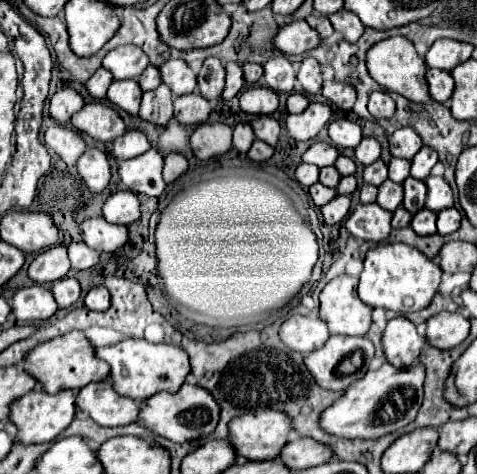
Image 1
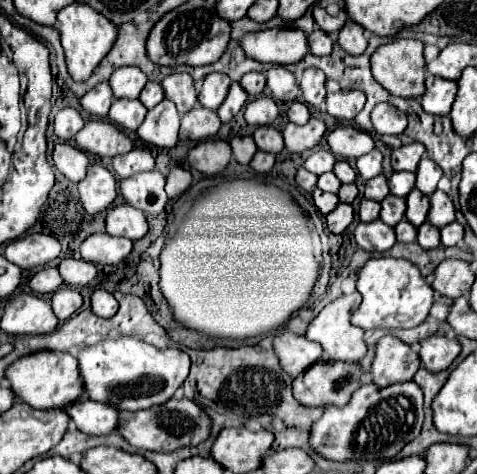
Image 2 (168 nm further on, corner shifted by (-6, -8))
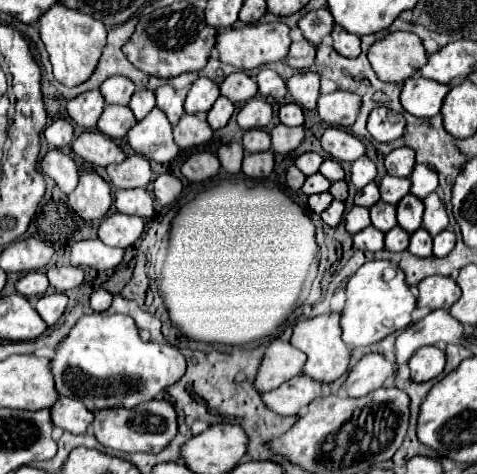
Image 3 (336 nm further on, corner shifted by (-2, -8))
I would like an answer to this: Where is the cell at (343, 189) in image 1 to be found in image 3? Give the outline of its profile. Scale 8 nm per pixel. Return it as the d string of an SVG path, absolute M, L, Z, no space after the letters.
M345 180L333 182L333 184L331 184L331 188L329 188L329 192L331 192L331 196L333 196L335 200L345 202L345 200L347 200L347 182L345 182Z

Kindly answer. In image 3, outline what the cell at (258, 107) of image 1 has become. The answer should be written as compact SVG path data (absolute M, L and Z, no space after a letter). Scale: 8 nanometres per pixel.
M251 98L237 114L237 122L243 130L263 128L271 122L271 118L273 118L273 110L263 98Z

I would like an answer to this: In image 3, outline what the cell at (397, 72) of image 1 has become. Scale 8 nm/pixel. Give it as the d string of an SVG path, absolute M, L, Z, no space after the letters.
M391 32L369 48L369 62L379 80L403 84L427 62L421 38L413 32Z

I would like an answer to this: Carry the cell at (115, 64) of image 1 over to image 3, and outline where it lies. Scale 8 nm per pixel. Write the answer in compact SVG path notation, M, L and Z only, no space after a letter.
M111 76L101 84L101 92L105 96L107 104L129 104L133 92L135 92L135 84L131 84L131 80L127 76Z

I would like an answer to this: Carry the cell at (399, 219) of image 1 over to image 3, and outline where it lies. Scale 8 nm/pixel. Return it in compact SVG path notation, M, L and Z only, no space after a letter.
M395 226L385 234L385 248L389 252L403 252L407 250L407 246L409 246L409 234L401 226Z

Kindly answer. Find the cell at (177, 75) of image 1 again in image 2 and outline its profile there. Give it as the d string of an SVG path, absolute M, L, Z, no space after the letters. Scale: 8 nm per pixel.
M177 72L167 76L161 82L161 86L163 86L165 98L169 98L177 106L179 114L185 114L197 106L197 92L193 86L193 78L187 72Z

